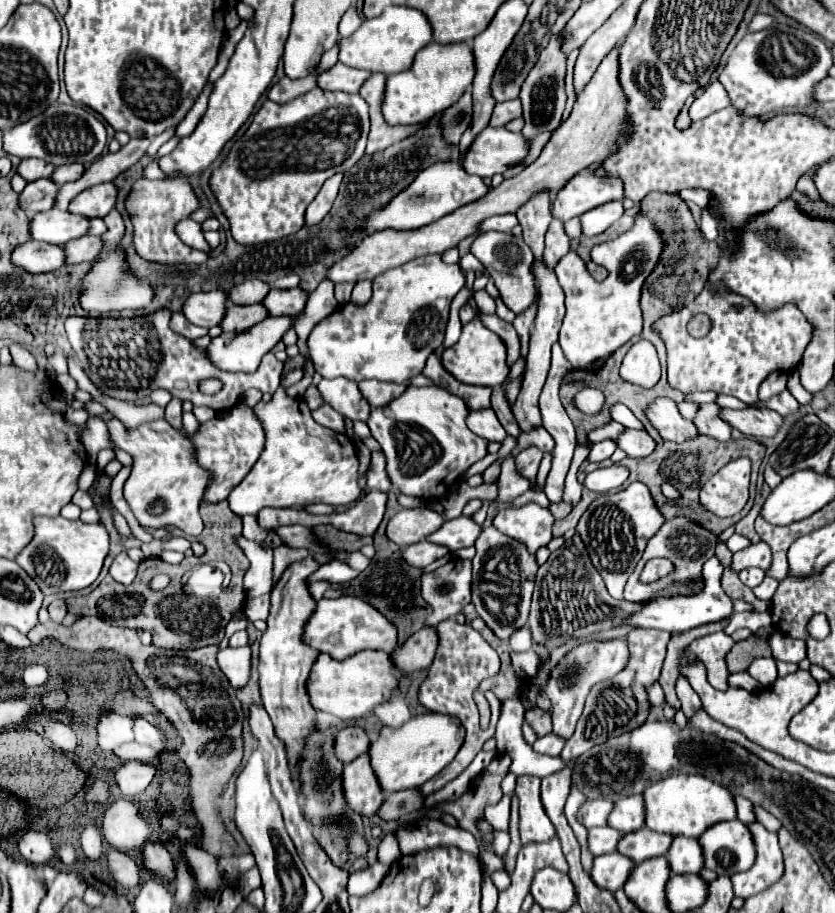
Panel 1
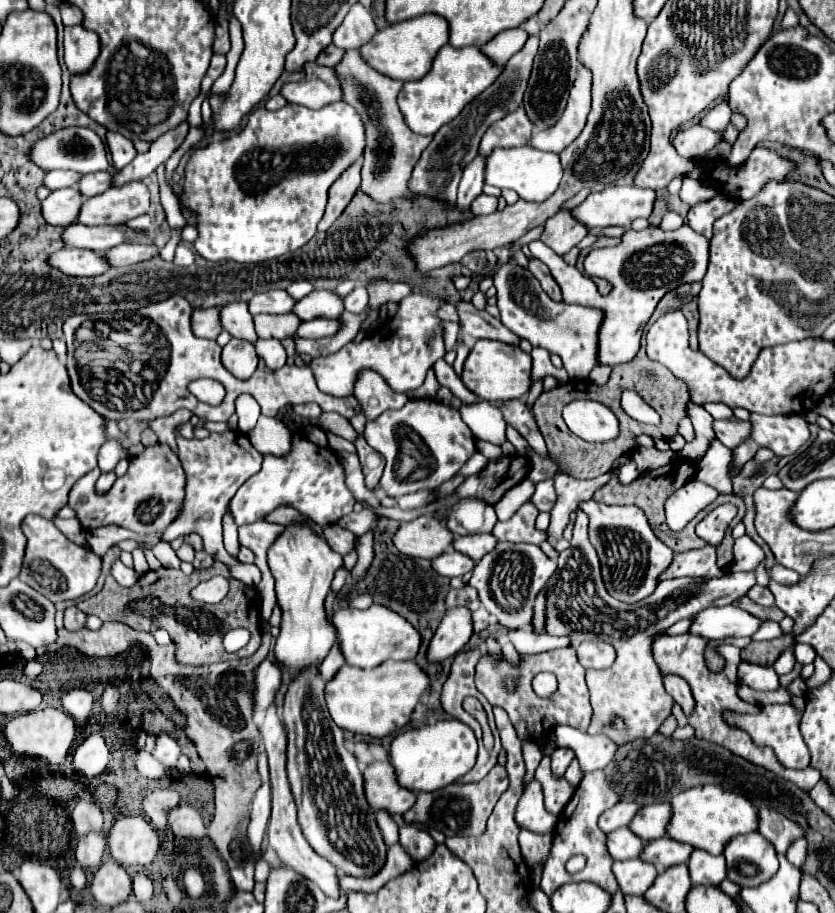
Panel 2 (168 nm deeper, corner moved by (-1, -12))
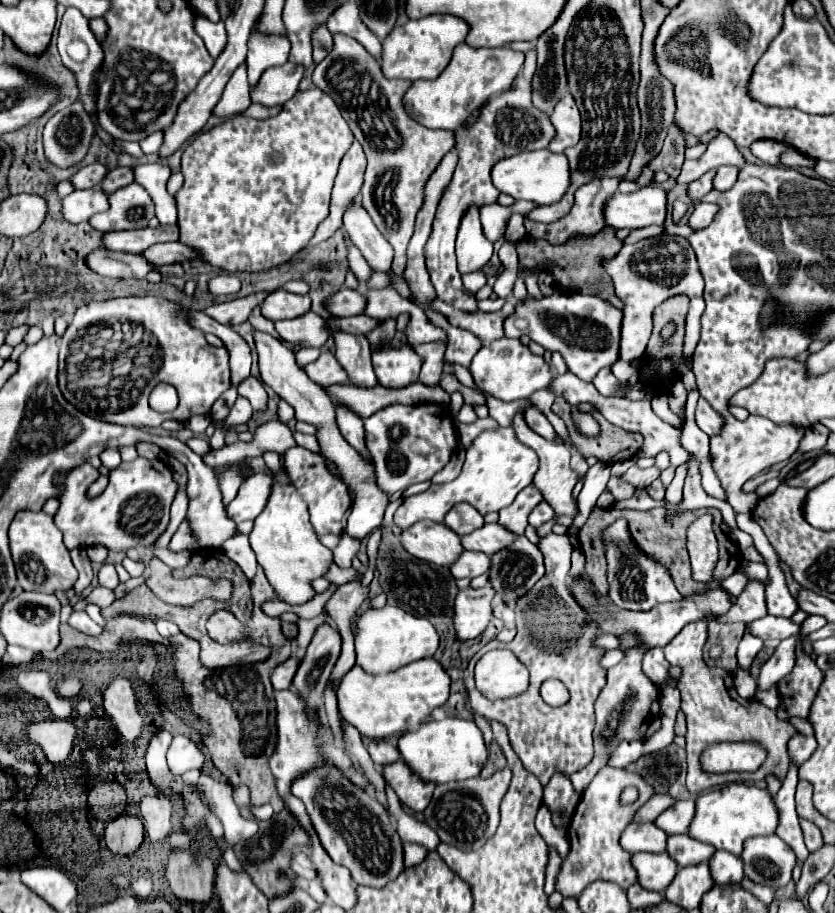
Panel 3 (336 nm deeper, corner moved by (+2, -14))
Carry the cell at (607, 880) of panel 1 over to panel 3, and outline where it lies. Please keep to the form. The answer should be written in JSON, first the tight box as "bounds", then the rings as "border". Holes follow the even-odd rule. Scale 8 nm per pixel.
{"bounds":[631,852,677,892],"border":[[[665,852],[633,854],[631,866],[637,872],[637,882],[649,892],[663,892],[677,874],[677,864],[673,864],[673,860],[665,856]]]}

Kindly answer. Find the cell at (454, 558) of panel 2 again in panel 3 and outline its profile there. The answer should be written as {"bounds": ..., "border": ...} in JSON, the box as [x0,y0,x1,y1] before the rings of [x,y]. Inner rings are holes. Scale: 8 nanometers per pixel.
{"bounds":[449,552,489,578],"border":[[[463,552],[453,566],[449,566],[453,578],[475,578],[489,570],[489,556],[481,552]]]}

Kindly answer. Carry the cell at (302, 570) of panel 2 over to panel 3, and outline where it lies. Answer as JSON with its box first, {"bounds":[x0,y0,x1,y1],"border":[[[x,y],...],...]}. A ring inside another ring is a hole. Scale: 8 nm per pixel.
{"bounds":[249,482,333,604],"border":[[[275,482],[265,510],[255,518],[255,528],[249,534],[249,542],[277,598],[287,604],[309,602],[315,596],[311,582],[323,578],[333,564],[333,552],[319,542],[309,522],[307,504],[291,484],[279,486]]]}

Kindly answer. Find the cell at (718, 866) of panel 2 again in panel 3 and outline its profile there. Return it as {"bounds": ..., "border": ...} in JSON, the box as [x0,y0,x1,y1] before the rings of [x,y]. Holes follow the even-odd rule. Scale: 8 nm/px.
{"bounds":[709,850,743,886],"border":[[[717,850],[711,860],[709,860],[709,870],[713,876],[713,882],[717,886],[725,886],[725,884],[739,884],[743,880],[743,872],[741,872],[741,858],[733,856],[725,850]]]}

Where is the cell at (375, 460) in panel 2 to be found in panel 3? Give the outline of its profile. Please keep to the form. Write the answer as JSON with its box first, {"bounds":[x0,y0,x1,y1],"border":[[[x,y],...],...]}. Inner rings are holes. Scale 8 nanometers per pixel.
{"bounds":[335,408,371,460],"border":[[[335,408],[337,412],[337,426],[343,434],[343,438],[347,440],[347,444],[351,448],[355,448],[361,456],[365,456],[365,460],[371,460],[371,454],[365,446],[365,430],[363,430],[363,420],[353,414],[347,408]]]}

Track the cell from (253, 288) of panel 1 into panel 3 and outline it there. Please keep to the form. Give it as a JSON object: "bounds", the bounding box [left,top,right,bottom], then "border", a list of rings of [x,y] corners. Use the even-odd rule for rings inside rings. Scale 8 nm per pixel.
{"bounds":[261,290,311,320],"border":[[[273,290],[267,294],[267,298],[261,304],[261,314],[287,314],[287,316],[265,316],[269,320],[285,320],[285,318],[297,318],[305,314],[311,306],[309,296],[297,296],[285,290]]]}

